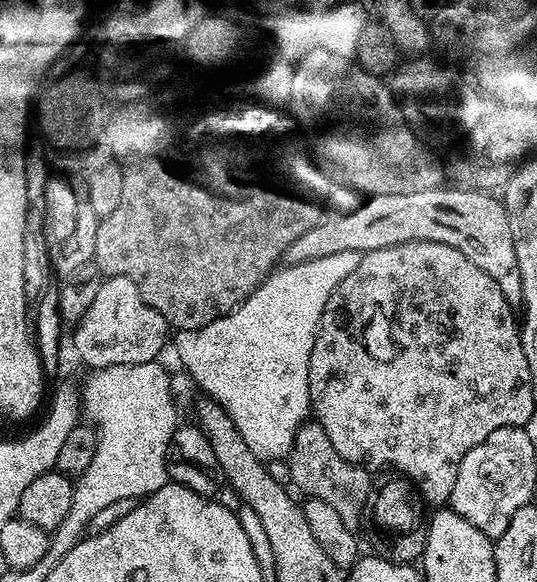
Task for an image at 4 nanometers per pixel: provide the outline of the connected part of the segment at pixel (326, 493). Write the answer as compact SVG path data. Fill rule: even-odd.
M314 421L304 423L303 428L297 433L289 462L292 469L292 484L295 487L299 486L304 491L304 496L333 505L333 509L337 509L341 521L345 521L347 527L358 528L358 523L363 519L363 506L366 503L368 506L373 495L372 472L345 461L345 457L341 457L341 453L333 449L325 429Z

